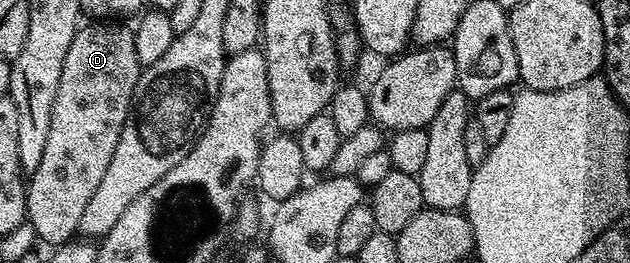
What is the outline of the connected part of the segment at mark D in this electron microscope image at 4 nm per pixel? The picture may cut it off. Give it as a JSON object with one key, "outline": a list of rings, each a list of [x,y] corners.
{"outline":[[[86,24],[75,33],[72,47],[68,47],[68,55],[64,55],[64,71],[60,71],[60,87],[56,87],[56,103],[52,107],[52,123],[48,123],[44,156],[40,158],[40,167],[29,174],[26,187],[26,220],[36,231],[38,241],[49,247],[65,245],[78,233],[80,215],[84,215],[84,207],[88,207],[96,187],[100,187],[108,163],[112,163],[112,151],[116,151],[116,143],[120,143],[120,131],[144,68],[136,59],[136,39],[129,24]]]}

